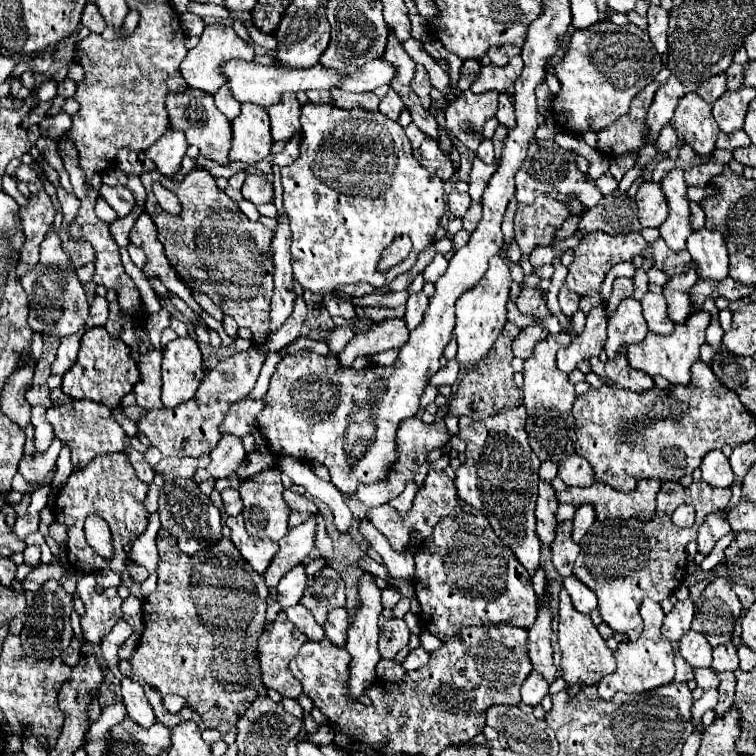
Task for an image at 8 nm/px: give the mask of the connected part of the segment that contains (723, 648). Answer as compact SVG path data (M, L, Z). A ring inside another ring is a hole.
M732 642L716 646L714 652L712 652L712 656L714 656L714 662L712 662L712 668L714 670L720 670L720 672L724 672L724 670L732 670L732 672L738 670L736 646Z

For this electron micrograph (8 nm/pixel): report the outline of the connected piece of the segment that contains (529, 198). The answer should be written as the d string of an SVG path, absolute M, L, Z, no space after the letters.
M534 140L528 148L528 156L526 156L522 168L516 174L516 200L520 204L532 204L538 194L550 194L550 196L560 194L562 200L570 194L576 194L576 196L580 196L580 202L586 208L596 206L596 202L602 198L600 190L594 186L594 180L586 178L576 168L576 162L572 160L570 152L560 148L554 140Z

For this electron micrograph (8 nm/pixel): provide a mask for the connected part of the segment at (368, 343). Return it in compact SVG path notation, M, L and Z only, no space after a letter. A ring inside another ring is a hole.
M404 318L384 320L380 322L380 328L372 328L372 332L364 332L364 336L352 338L346 348L338 354L338 366L340 368L352 368L356 358L368 358L382 350L400 348L408 340L408 330L404 324Z

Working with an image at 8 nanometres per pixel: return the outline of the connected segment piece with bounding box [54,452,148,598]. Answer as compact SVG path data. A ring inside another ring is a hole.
M116 452L116 454L104 454L100 458L94 458L86 468L72 472L68 482L60 488L56 496L56 506L54 506L56 520L64 524L68 530L68 562L72 564L72 568L76 568L78 572L94 572L102 568L116 570L122 574L122 582L130 588L132 596L138 596L138 598L140 598L140 586L130 582L126 574L126 568L124 568L126 556L122 548L124 544L134 542L146 530L148 512L144 512L144 506L142 506L146 492L148 492L148 486L136 478L128 456L124 452ZM90 514L96 514L108 520L108 526L112 532L112 546L114 546L114 554L110 560L96 554L92 546L86 542L84 520Z

